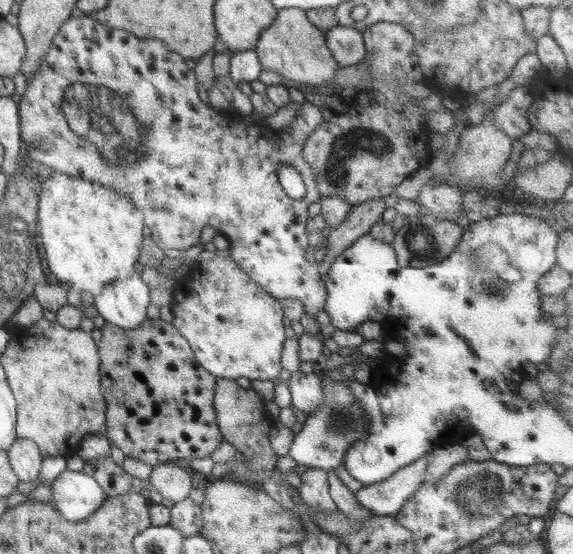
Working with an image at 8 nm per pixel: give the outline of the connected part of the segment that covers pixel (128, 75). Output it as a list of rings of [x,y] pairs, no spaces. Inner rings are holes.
[[[89,16],[76,19],[71,17],[65,21],[60,31],[53,38],[49,51],[35,71],[32,78],[26,83],[25,94],[19,101],[20,113],[20,134],[22,137],[24,150],[28,155],[28,159],[35,165],[46,165],[51,171],[61,172],[71,175],[75,178],[88,180],[91,183],[97,183],[114,189],[119,195],[127,196],[133,205],[144,213],[144,224],[151,229],[150,238],[143,239],[141,245],[141,253],[139,253],[139,265],[145,268],[157,268],[163,263],[166,249],[182,249],[187,250],[193,245],[200,242],[201,231],[203,227],[213,227],[228,240],[230,246],[225,253],[229,258],[234,259],[238,266],[245,271],[247,275],[259,286],[263,291],[270,293],[278,300],[287,298],[297,298],[303,303],[305,311],[312,315],[317,321],[324,321],[323,311],[325,300],[327,297],[326,287],[323,277],[320,277],[317,263],[311,263],[305,260],[305,252],[309,247],[307,240],[308,234],[305,232],[307,216],[307,208],[311,203],[319,201],[322,193],[315,183],[315,175],[309,166],[309,163],[303,159],[304,141],[309,134],[318,128],[318,125],[324,120],[319,111],[319,107],[315,105],[306,105],[302,111],[297,112],[297,117],[292,123],[282,131],[273,130],[263,123],[254,125],[246,125],[239,114],[232,111],[224,112],[216,110],[210,103],[201,99],[197,92],[196,73],[193,68],[189,68],[185,64],[186,58],[179,55],[178,52],[171,51],[166,43],[155,39],[139,39],[135,35],[129,34],[127,31],[110,29],[104,24],[98,23]],[[282,165],[289,165],[304,179],[306,183],[306,194],[301,199],[293,199],[284,192],[277,177],[277,169]]]

